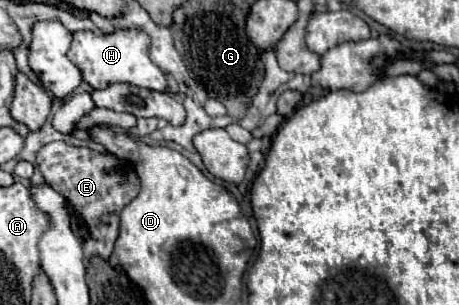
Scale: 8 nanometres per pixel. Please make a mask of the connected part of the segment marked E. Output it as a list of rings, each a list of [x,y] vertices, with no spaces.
[[[49,142],[49,144],[45,144],[37,152],[37,166],[39,166],[45,182],[51,188],[55,188],[57,192],[61,192],[61,196],[65,196],[67,204],[75,210],[75,214],[87,224],[89,238],[83,242],[85,258],[89,260],[93,256],[101,256],[103,260],[109,260],[109,256],[113,252],[115,236],[119,234],[119,212],[123,210],[123,206],[127,206],[139,194],[139,178],[137,178],[137,174],[123,160],[117,160],[117,156],[113,156],[109,152],[107,154],[99,154],[99,152],[89,150],[89,148],[73,146],[73,144],[67,144],[67,142]]]

